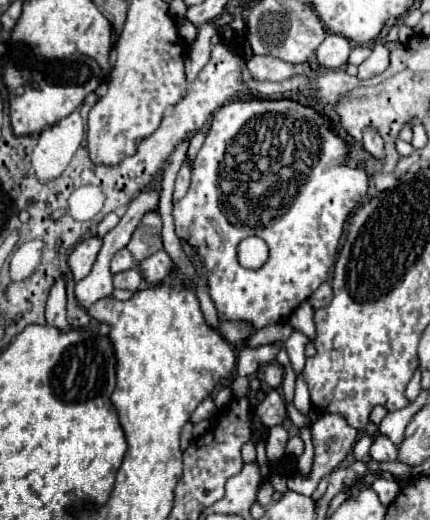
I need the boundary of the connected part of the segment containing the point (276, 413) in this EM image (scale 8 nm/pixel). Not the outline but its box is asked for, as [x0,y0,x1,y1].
[255,389,287,428]

